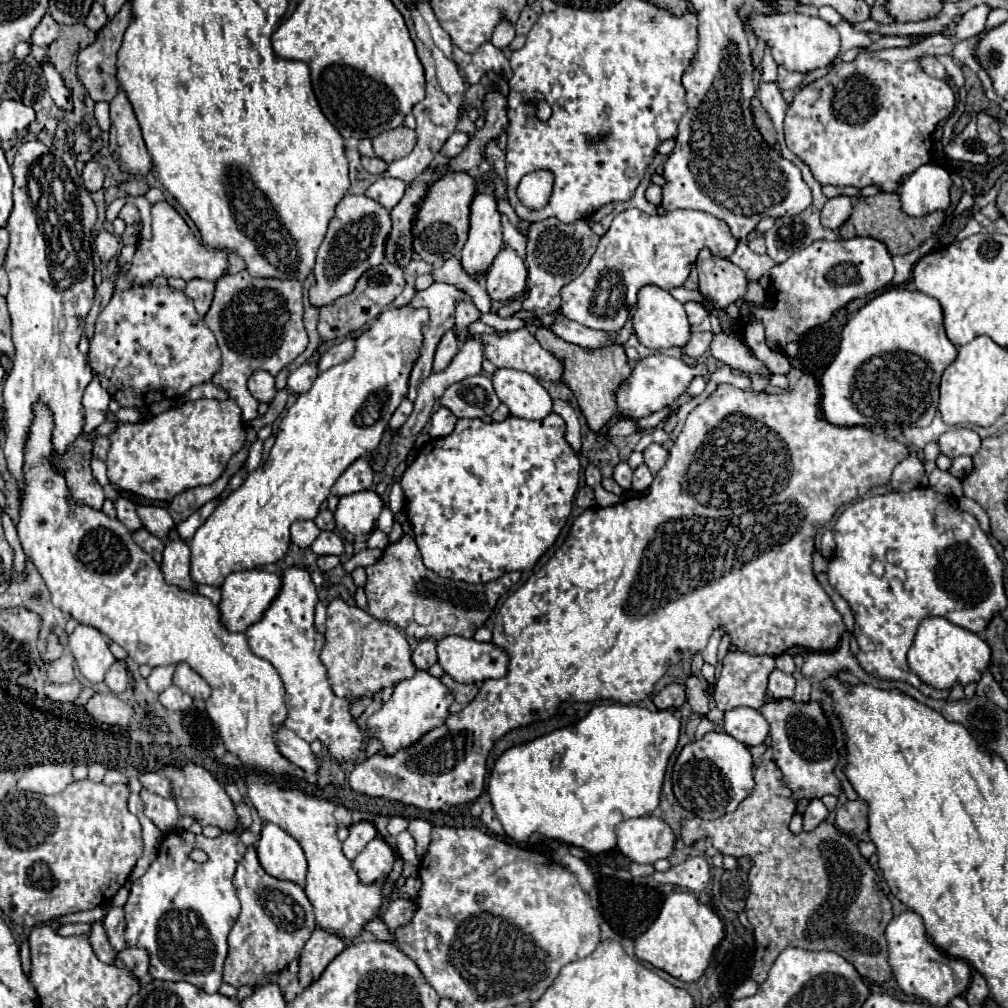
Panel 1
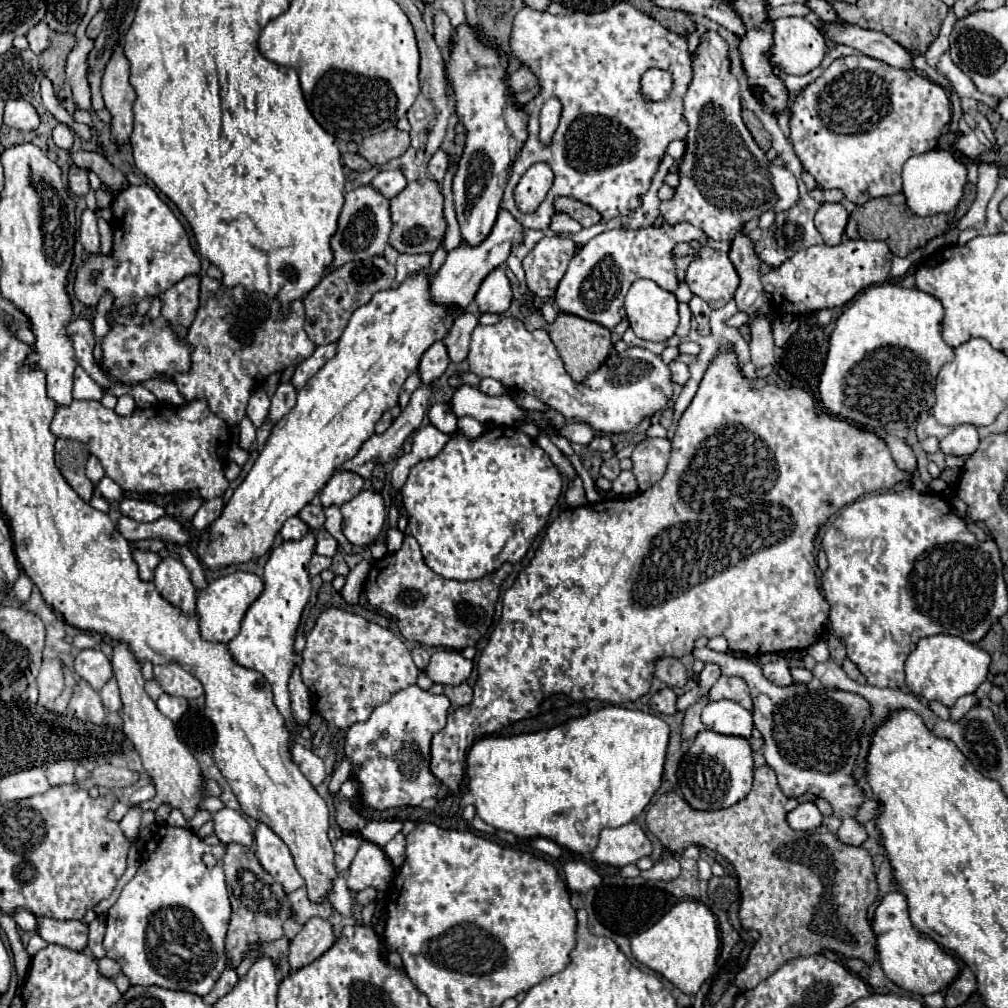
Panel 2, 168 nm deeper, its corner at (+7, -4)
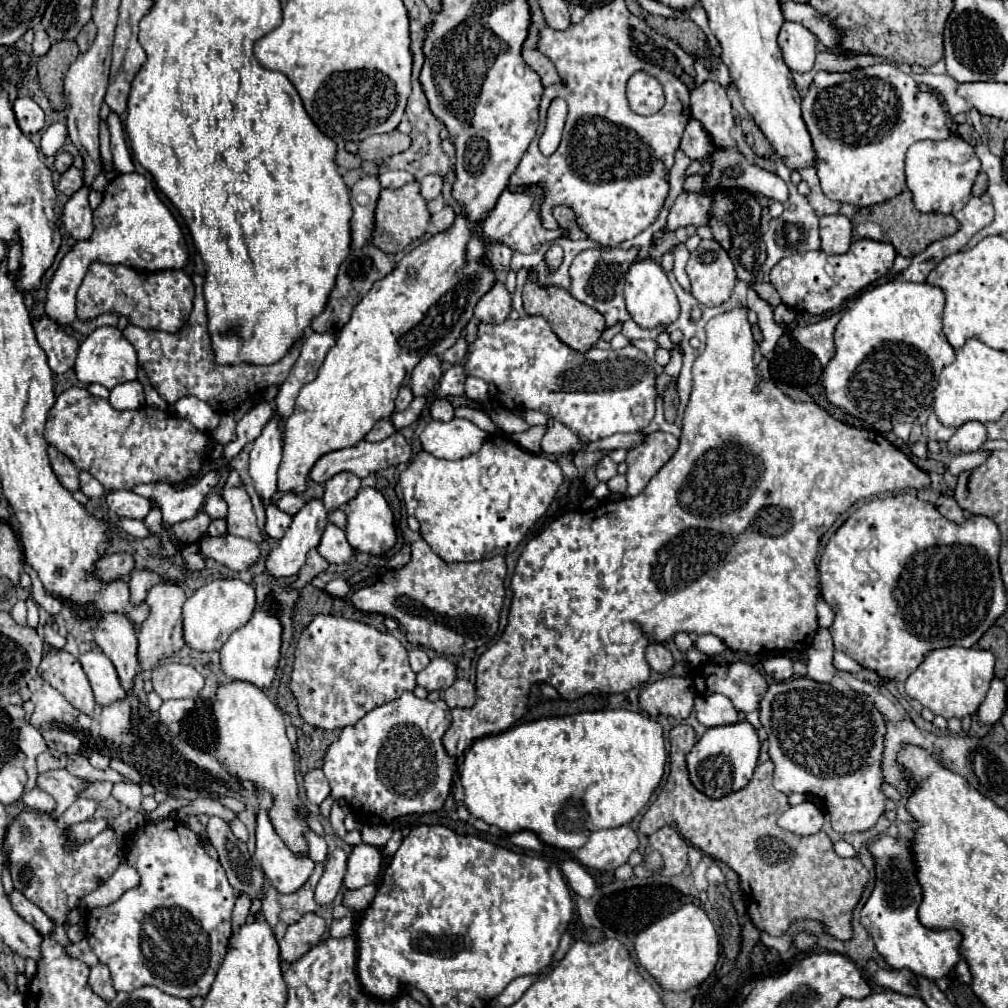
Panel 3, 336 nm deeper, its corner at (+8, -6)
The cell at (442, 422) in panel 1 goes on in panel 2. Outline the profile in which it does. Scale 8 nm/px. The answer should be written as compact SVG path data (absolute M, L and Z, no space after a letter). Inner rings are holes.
M432 404L428 412L428 420L444 434L452 434L458 428L458 418L452 414L448 404Z

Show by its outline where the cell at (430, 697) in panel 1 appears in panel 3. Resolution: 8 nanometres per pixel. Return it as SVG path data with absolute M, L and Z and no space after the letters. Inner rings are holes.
M405 692L397 700L367 712L359 722L345 726L323 756L323 772L329 780L333 800L345 800L353 814L369 820L371 824L387 824L399 816L441 810L451 790L455 766L453 756L449 756L443 746L443 736L449 726L451 710L443 700L421 700L413 692Z

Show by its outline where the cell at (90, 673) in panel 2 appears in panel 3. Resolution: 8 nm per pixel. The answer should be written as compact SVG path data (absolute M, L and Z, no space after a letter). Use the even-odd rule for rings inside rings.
M91 650L79 656L79 662L91 682L93 694L95 694L95 702L105 708L115 704L117 700L127 698L127 692L123 690L119 676L115 672L113 662L99 650Z

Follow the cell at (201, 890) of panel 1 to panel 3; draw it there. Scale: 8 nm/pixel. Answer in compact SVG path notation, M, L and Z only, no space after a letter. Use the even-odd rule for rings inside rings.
M165 818L163 822L157 822L157 824L147 822L143 828L137 828L133 834L127 836L125 854L127 854L127 858L123 858L123 864L131 864L139 872L141 884L139 884L137 890L127 890L117 902L107 904L107 906L99 906L99 908L93 908L93 910L87 912L87 916L85 916L85 938L91 946L91 950L95 952L99 962L109 968L113 988L117 992L133 992L141 986L157 986L165 994L171 994L171 996L177 996L177 998L187 998L189 1000L193 996L205 996L207 990L211 988L211 982L215 980L215 974L217 974L221 962L223 962L223 954L225 954L225 948L227 948L227 938L231 934L231 912L233 912L233 904L235 904L235 890L229 884L223 866L217 860L213 860L205 854L197 834L193 830L189 830L187 824L181 822L179 818Z

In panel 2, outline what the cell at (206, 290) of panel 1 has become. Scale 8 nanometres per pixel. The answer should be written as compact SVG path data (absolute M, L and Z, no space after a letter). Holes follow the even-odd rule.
M186 276L184 280L180 280L162 294L162 316L170 324L180 324L188 328L200 304L198 296L200 296L200 278Z

